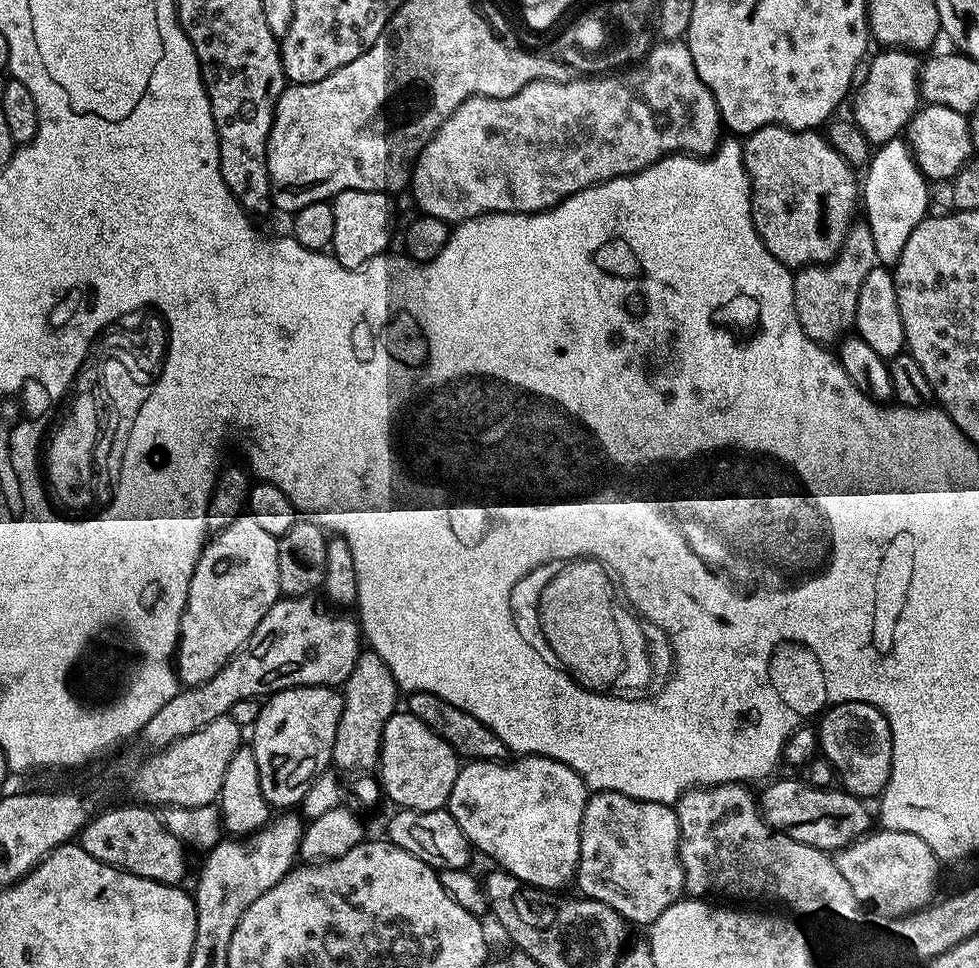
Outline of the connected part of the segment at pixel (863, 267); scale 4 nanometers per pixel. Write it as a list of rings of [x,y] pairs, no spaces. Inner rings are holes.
[[[856,222],[848,231],[840,253],[833,260],[829,260],[827,264],[810,264],[793,275],[794,311],[809,339],[815,344],[836,346],[853,331],[858,290],[862,290],[862,282],[866,282],[866,274],[877,267],[874,234],[870,234],[867,222]]]

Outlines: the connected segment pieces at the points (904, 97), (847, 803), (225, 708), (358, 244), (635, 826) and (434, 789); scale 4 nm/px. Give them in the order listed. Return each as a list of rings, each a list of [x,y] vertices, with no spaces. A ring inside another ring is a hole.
[[[884,48],[876,57],[874,56],[868,60],[868,70],[863,73],[851,97],[850,118],[856,123],[858,130],[866,134],[866,138],[873,146],[879,146],[897,139],[907,129],[912,116],[921,107],[918,79],[921,61],[917,53],[902,48]]]
[[[803,779],[775,780],[767,785],[769,788],[764,793],[759,793],[760,816],[775,832],[784,832],[794,838],[794,842],[835,854],[873,831],[873,813],[872,816],[868,813],[864,805],[867,803],[861,797],[852,796],[843,790],[815,788]]]
[[[312,596],[277,600],[266,618],[258,622],[254,634],[250,634],[248,641],[228,659],[218,674],[214,674],[214,678],[210,678],[210,682],[181,687],[154,718],[146,722],[142,739],[149,744],[149,749],[165,748],[178,738],[186,738],[186,734],[210,726],[214,718],[228,715],[230,706],[241,698],[260,700],[287,688],[315,684],[343,685],[360,657],[362,633],[353,617],[351,620],[348,616],[339,616],[331,612],[336,610],[324,604],[319,604]]]
[[[342,190],[332,197],[334,238],[330,252],[341,266],[361,268],[366,262],[389,251],[388,243],[392,240],[392,200],[389,193],[370,190]]]
[[[593,791],[588,797],[584,807],[584,817],[582,818],[582,830],[580,831],[580,861],[576,867],[574,877],[575,887],[580,887],[579,895],[589,900],[597,900],[605,903],[606,906],[613,907],[621,916],[627,920],[629,925],[644,924],[650,926],[660,917],[670,905],[675,904],[677,900],[685,895],[684,891],[684,867],[680,857],[680,831],[678,830],[678,818],[676,817],[675,807],[671,804],[662,802],[646,802],[645,800],[635,800],[626,794],[617,792],[598,792]]]
[[[397,710],[386,722],[380,739],[378,781],[383,795],[389,796],[397,809],[425,812],[445,807],[461,767],[462,760],[456,751],[407,710]]]

